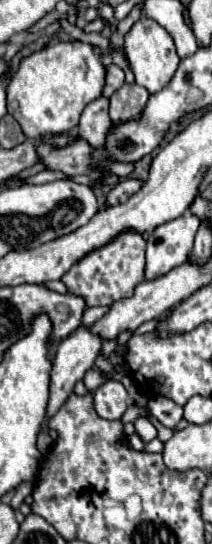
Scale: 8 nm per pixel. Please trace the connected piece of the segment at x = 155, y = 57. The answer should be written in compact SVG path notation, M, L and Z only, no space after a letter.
M140 18L130 28L130 32L124 36L122 50L124 50L124 58L130 66L130 70L134 72L136 84L144 86L150 94L160 92L160 88L164 88L170 82L172 72L176 72L176 64L180 64L172 36L158 22L148 20L148 18Z

